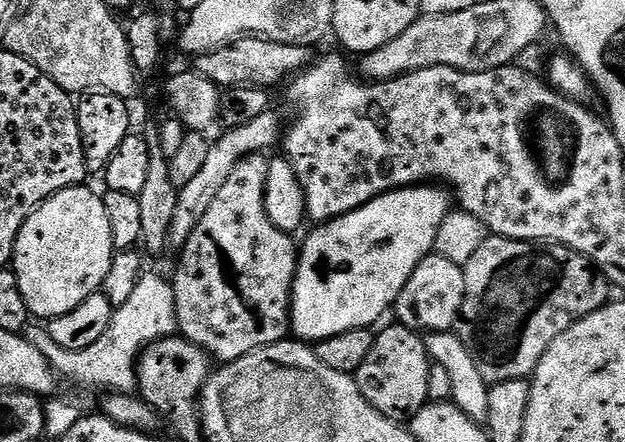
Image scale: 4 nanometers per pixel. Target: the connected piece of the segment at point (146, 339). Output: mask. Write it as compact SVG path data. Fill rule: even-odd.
M145 271L142 272L139 283L135 283L135 291L131 291L131 296L127 298L127 303L114 308L113 318L107 327L107 331L103 331L103 335L99 335L99 339L95 339L95 343L91 343L91 347L83 347L79 351L71 351L70 349L59 347L59 343L55 343L55 339L51 339L48 328L41 323L26 325L23 336L35 347L39 347L39 351L43 351L43 355L51 363L53 370L64 380L66 377L67 380L74 381L75 384L82 385L85 389L105 389L104 391L132 394L137 389L136 368L137 359L141 356L141 352L151 342L158 341L164 337L172 337L177 332L175 295L173 294L172 284L166 278L164 281L157 273Z

